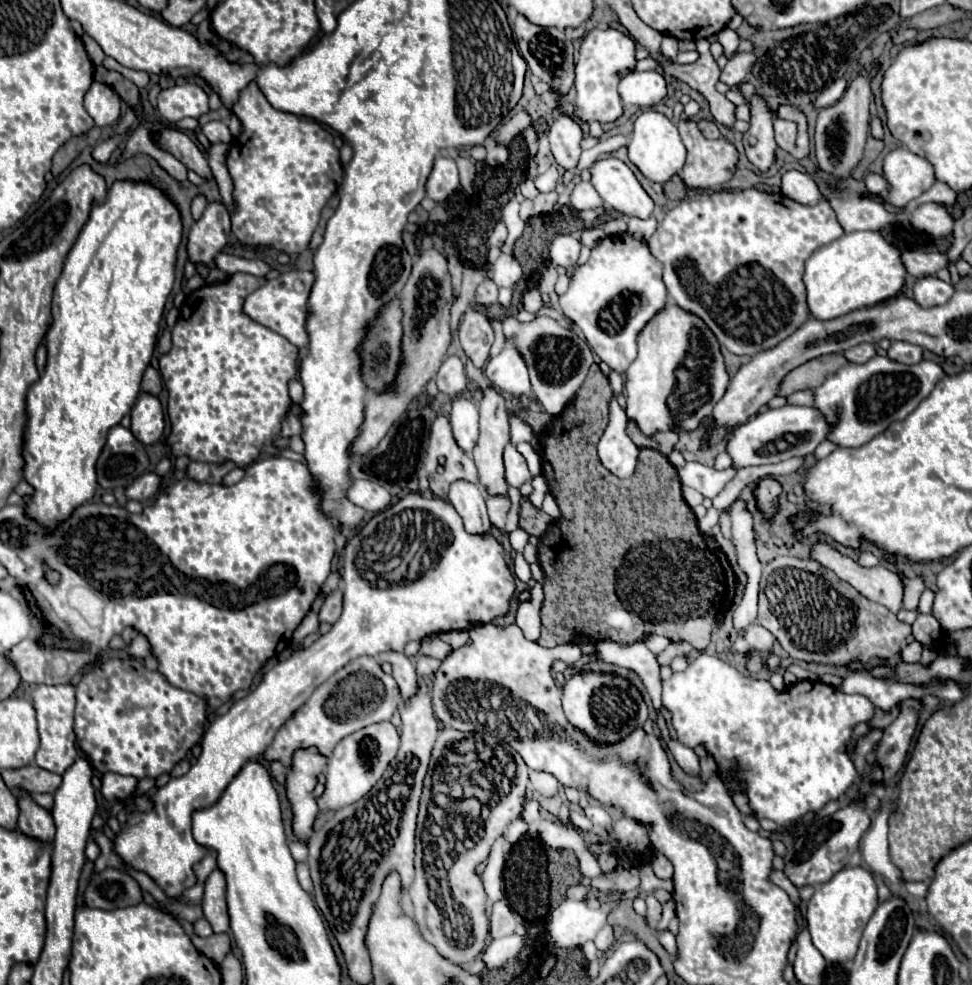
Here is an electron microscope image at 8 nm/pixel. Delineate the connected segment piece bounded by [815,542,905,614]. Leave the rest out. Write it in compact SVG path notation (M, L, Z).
M819 542L815 546L815 554L825 568L831 568L841 580L855 586L855 590L861 592L865 598L887 606L893 614L901 610L905 588L899 574L887 570L881 564L875 568L859 568L855 560L839 554L827 542Z

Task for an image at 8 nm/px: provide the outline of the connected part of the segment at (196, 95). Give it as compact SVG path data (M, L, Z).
M183 84L161 90L157 96L157 110L159 114L169 120L177 122L185 116L199 118L206 113L209 98L207 92L197 84Z

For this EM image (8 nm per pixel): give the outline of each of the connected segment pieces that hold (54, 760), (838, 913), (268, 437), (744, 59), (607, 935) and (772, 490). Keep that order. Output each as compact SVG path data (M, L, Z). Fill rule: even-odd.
M31 684L29 696L33 700L39 724L41 746L37 750L35 762L55 774L63 774L79 756L75 748L75 732L73 732L73 712L75 712L75 686L61 684L61 686L47 686L47 684Z
M861 866L847 868L837 872L827 884L815 888L815 894L807 906L807 928L811 934L813 946L823 954L823 958L831 964L845 964L855 958L863 928L867 920L873 916L877 908L877 886L871 876Z
M235 272L221 284L203 284L185 298L179 322L171 332L173 346L159 358L161 376L169 390L167 414L171 422L171 434L167 436L165 444L175 458L187 456L191 460L213 464L235 462L235 466L245 468L261 456L263 446L277 440L281 424L291 408L289 382L295 380L299 372L299 350L277 332L243 314L245 296L261 288L265 282L265 278Z
M739 54L739 56L735 56L733 60L729 60L727 62L727 66L723 68L723 72L721 72L721 82L725 84L725 86L735 86L735 84L739 84L743 78L745 78L745 74L751 70L751 64L755 64L755 54Z
M603 926L603 928L599 930L599 934L595 936L595 946L597 946L597 950L601 950L601 952L609 950L613 942L615 942L615 938L613 938L613 928L611 928L611 926Z
M765 478L759 482L757 490L755 490L755 496L757 496L757 502L759 502L759 508L765 512L765 514L773 514L775 512L775 506L777 506L777 496L781 496L783 490L781 486L771 480L771 478Z

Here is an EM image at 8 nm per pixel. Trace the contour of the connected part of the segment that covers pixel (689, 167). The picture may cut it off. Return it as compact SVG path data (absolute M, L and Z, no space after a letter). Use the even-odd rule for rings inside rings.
M681 120L679 122L679 134L681 140L687 148L687 162L683 168L683 180L689 188L711 188L711 190L723 190L725 184L733 178L735 170L737 170L737 148L731 142L725 142L723 138L719 140L707 140L695 122L691 120Z

